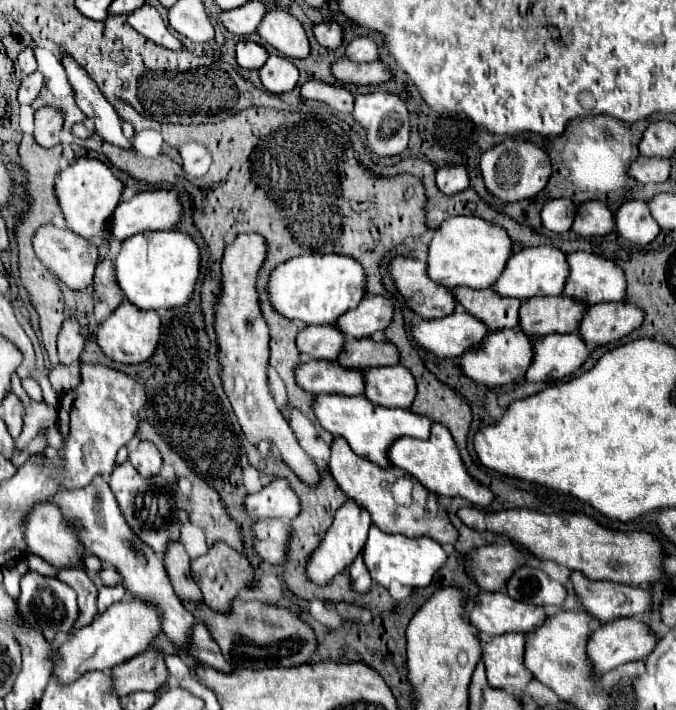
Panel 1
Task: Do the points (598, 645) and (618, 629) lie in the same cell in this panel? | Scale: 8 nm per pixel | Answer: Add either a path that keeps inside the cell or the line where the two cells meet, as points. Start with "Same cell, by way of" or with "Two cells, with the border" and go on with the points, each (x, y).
Same cell, by way of (608, 636)

